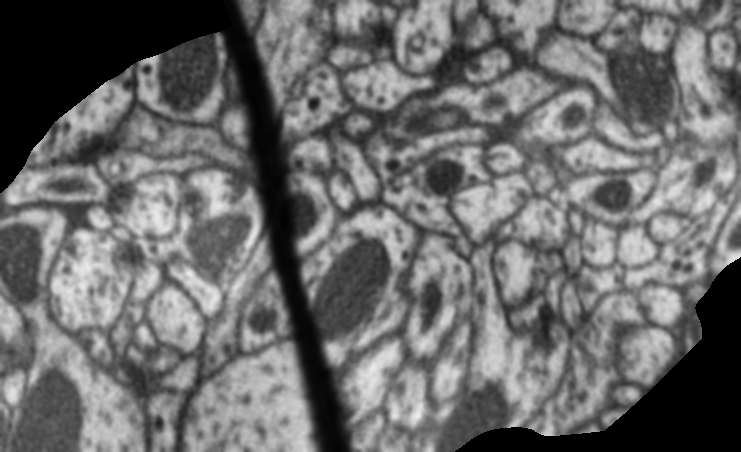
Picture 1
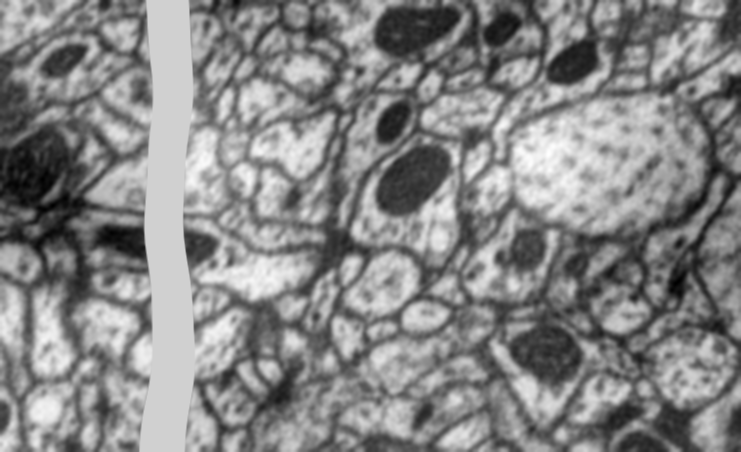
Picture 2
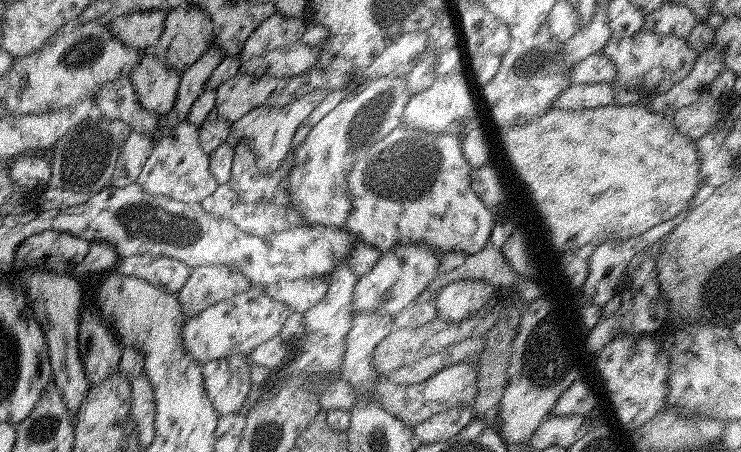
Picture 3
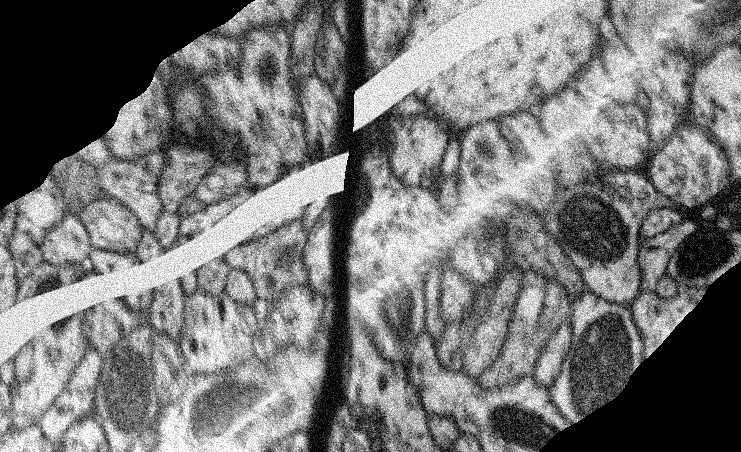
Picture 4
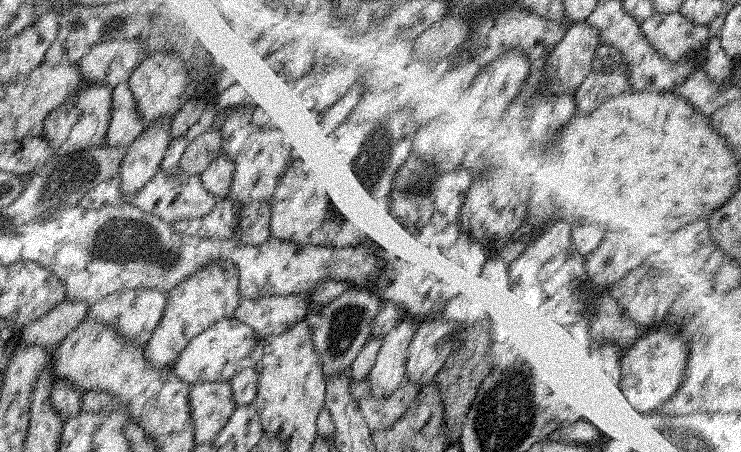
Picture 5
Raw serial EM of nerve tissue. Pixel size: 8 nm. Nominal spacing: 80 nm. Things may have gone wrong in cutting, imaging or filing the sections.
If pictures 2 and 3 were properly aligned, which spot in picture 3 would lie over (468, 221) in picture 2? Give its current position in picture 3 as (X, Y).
(497, 207)

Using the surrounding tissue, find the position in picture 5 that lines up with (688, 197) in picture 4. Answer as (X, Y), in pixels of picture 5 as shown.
(637, 394)

